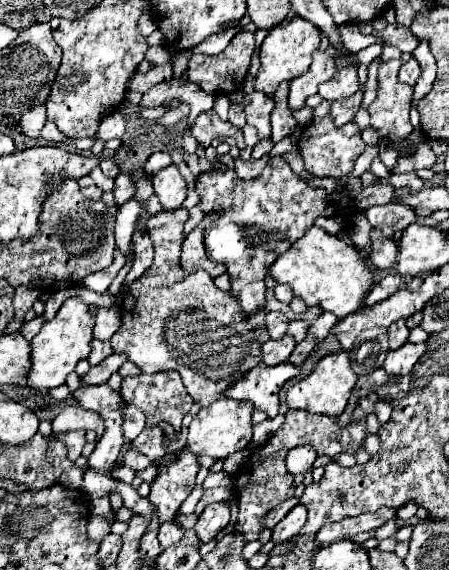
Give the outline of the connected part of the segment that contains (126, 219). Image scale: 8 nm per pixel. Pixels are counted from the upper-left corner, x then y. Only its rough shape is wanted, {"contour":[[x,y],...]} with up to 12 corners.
{"contour":[[132,199],[118,209],[116,245],[130,257],[130,241],[142,205]]}

